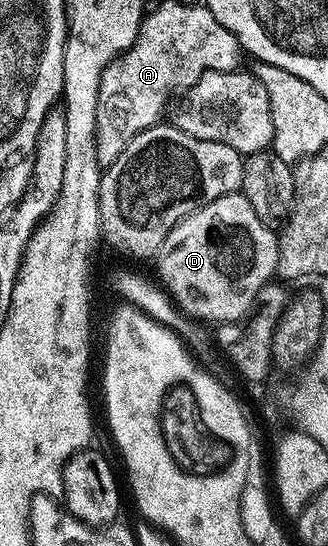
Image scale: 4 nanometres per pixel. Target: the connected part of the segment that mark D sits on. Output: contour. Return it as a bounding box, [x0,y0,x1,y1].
[157,193,279,325]

